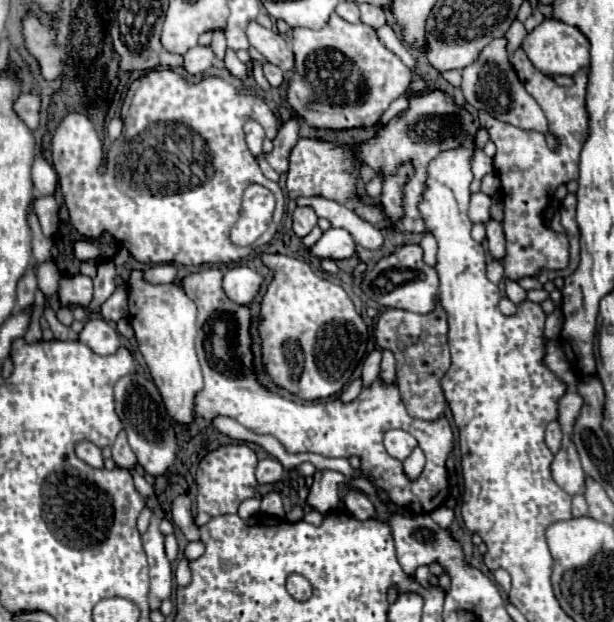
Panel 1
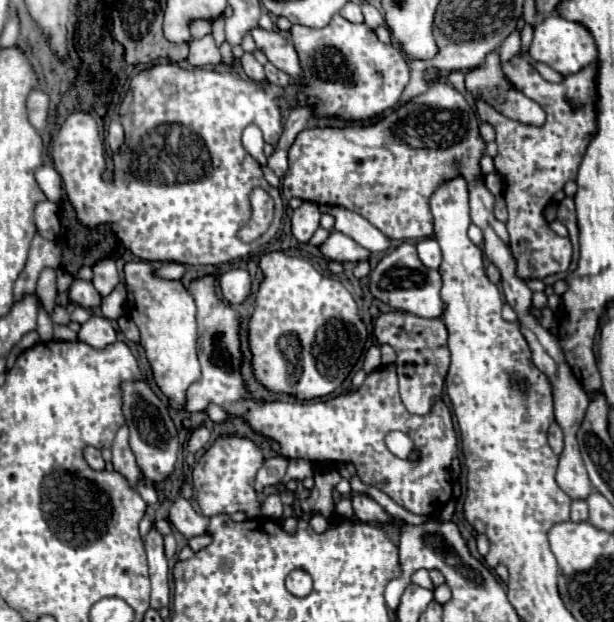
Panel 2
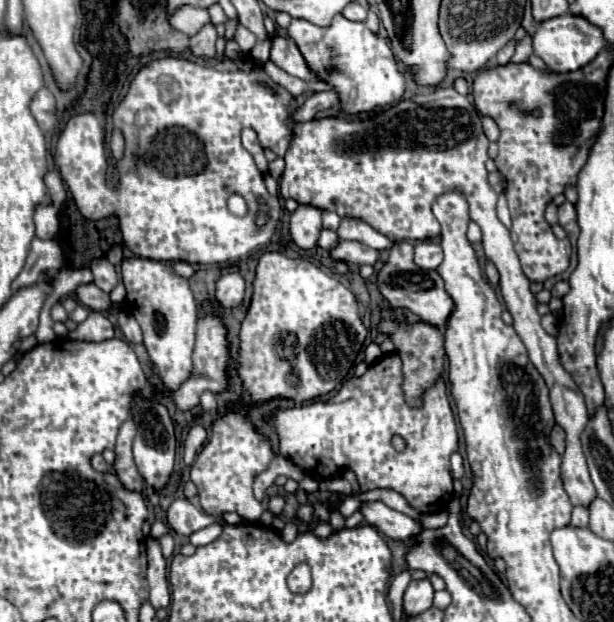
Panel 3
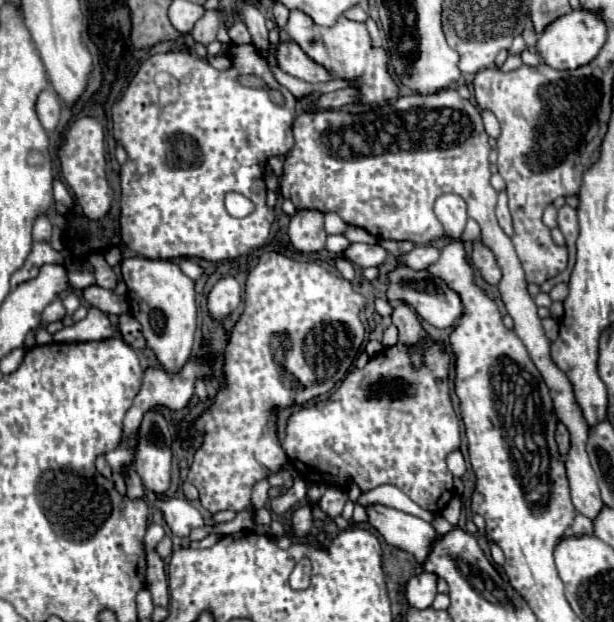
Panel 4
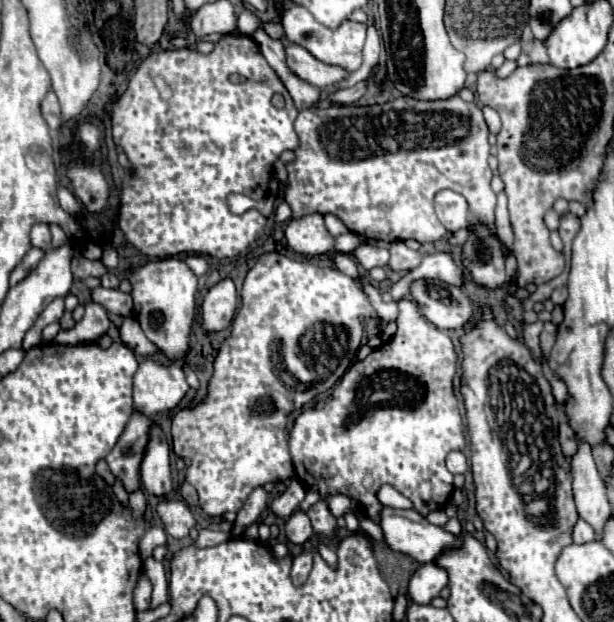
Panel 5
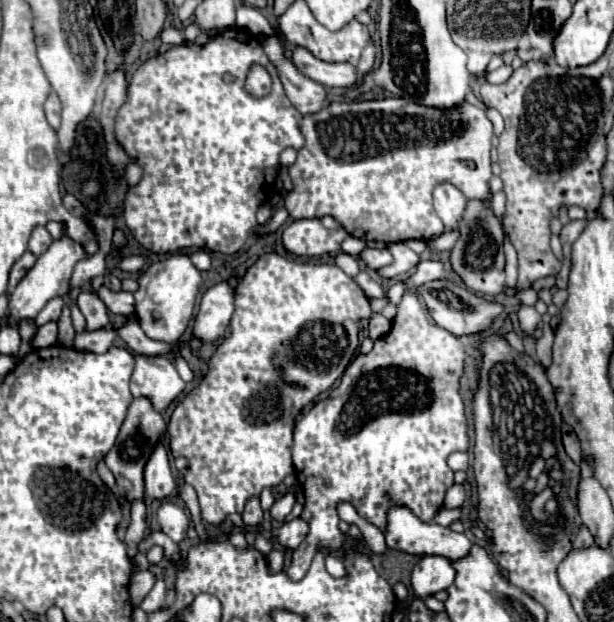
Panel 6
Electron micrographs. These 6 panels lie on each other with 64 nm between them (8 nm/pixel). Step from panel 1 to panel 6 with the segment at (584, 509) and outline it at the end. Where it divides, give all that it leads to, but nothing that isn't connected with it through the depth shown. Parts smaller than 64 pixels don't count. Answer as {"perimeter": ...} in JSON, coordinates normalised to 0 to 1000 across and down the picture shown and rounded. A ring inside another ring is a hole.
{"perimeter":[[[948,846],[941,862],[938,862],[938,868],[935,868],[935,881],[961,881],[961,878],[967,878],[967,865],[961,862],[958,849]]]}

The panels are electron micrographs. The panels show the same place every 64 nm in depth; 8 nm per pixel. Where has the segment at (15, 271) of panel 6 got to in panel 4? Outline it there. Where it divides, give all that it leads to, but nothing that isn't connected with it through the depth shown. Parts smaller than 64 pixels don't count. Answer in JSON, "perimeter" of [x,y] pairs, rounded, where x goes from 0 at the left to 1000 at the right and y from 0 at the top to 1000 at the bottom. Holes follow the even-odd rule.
{"perimeter":[[[68,389],[54,391],[52,405],[46,408],[39,428],[23,437],[23,444],[20,444],[20,450],[16,450],[16,460],[26,463],[29,457],[36,457],[36,453],[42,453],[42,450],[52,450],[52,447],[62,441],[65,428],[68,428],[68,424],[78,424],[78,421],[104,421],[104,415],[101,415],[98,405],[91,405],[91,402],[81,399],[78,392],[68,392]]]}

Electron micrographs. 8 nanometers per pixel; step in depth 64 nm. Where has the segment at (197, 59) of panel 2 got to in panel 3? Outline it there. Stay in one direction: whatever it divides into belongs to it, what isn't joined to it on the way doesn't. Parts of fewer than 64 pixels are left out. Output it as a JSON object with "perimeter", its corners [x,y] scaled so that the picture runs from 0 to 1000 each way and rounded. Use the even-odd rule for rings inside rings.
{"perimeter":[[[345,35],[332,39],[322,55],[316,55],[309,61],[309,77],[313,77],[313,87],[322,90],[322,93],[349,93],[352,84],[349,84],[349,68],[352,68],[352,42]]]}

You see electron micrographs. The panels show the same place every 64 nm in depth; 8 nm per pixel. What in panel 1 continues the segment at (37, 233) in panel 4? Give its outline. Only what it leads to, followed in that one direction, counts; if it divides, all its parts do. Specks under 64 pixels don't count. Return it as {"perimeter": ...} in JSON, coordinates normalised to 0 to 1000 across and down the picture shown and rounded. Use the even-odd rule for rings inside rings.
{"perimeter":[[[65,315],[55,322],[55,341],[65,354],[75,383],[85,383],[94,370],[94,328],[88,315]]]}

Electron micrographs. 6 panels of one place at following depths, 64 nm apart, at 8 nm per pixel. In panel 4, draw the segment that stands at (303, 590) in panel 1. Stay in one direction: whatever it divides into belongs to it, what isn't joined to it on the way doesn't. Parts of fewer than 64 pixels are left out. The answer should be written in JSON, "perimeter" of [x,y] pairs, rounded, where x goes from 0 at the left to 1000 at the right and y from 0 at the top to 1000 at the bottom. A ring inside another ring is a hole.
{"perimeter":[[[492,897],[482,910],[479,910],[479,916],[476,916],[476,923],[472,923],[472,942],[479,945],[479,949],[495,949],[502,939],[505,939],[505,900],[502,897]]]}

